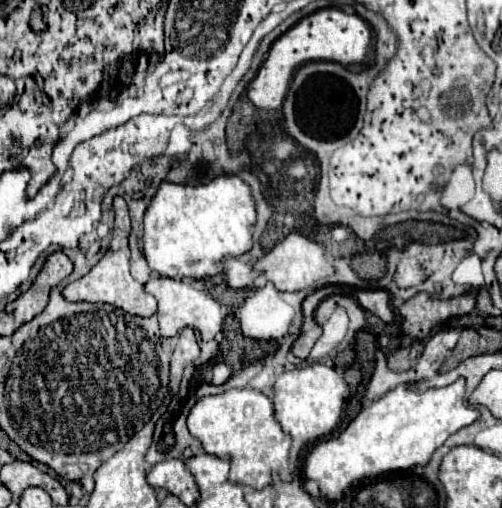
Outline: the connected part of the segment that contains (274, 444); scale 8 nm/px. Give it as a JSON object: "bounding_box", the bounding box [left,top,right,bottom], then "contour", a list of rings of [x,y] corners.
{"bounding_box":[188,389,292,489],"contour":[[[230,389],[222,395],[212,395],[212,397],[202,397],[190,411],[188,417],[188,429],[194,437],[202,441],[202,449],[206,453],[212,453],[216,457],[228,457],[232,467],[230,467],[230,481],[248,485],[254,489],[264,489],[272,483],[272,473],[286,469],[288,467],[288,449],[292,439],[282,431],[280,423],[274,417],[274,403],[270,397],[256,389]]]}

